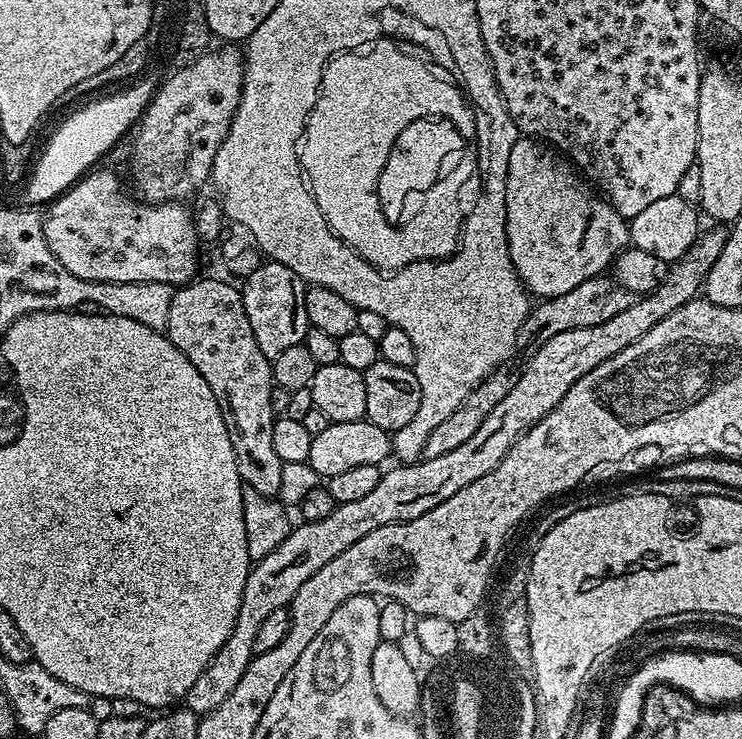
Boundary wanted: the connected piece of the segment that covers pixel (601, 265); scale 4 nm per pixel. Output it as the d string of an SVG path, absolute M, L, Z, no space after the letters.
M521 135L516 139L514 146L510 150L510 162L506 170L506 238L508 239L508 249L510 250L510 262L514 266L520 281L533 297L547 298L549 296L557 296L558 294L566 294L566 290L574 290L574 286L582 286L582 282L607 273L616 257L625 248L629 247L630 224L629 221L618 214L618 210L614 210L614 206L609 204L600 195L599 191L594 190L593 185L584 179L571 160L561 156L555 148L539 140L533 140L531 136Z

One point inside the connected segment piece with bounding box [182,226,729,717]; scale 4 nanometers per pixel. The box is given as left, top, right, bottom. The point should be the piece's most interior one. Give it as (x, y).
(406, 492)

